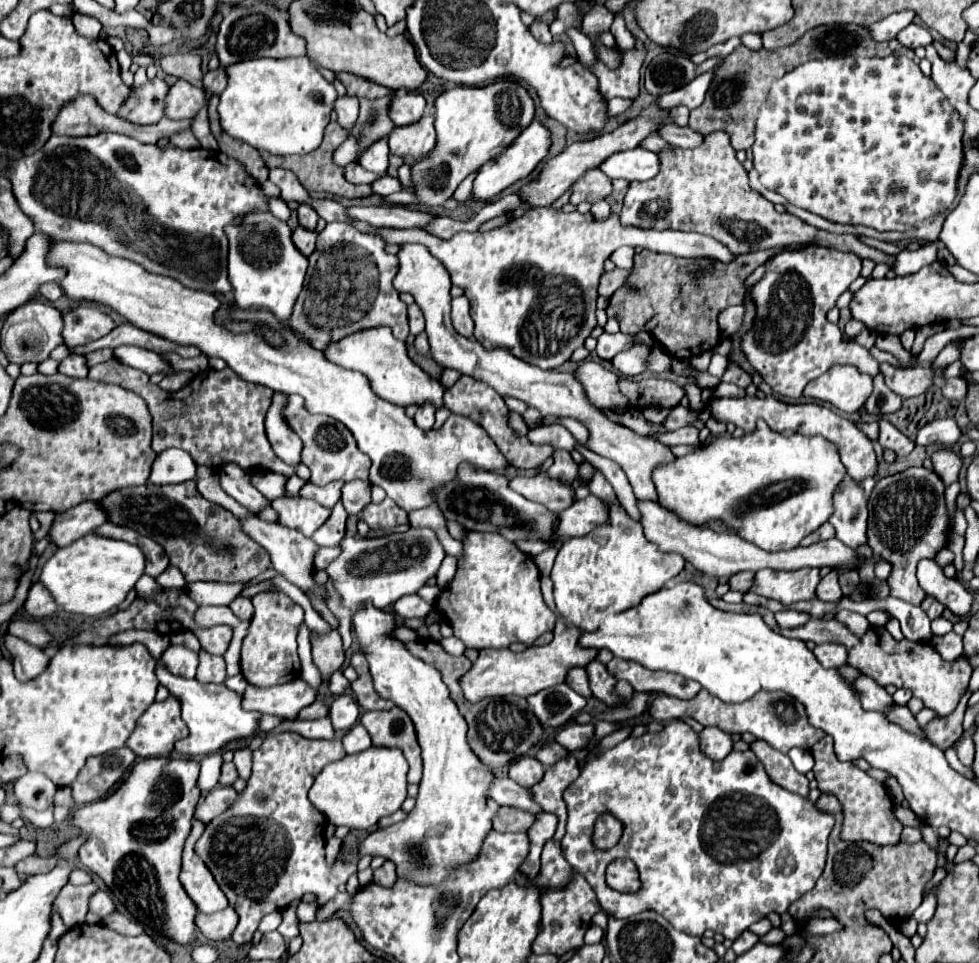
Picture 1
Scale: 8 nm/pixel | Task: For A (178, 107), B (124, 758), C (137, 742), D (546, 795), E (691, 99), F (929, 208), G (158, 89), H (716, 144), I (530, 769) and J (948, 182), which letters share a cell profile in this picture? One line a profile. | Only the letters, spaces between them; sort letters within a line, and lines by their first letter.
A
B
C
D
E
F J
G
H
I

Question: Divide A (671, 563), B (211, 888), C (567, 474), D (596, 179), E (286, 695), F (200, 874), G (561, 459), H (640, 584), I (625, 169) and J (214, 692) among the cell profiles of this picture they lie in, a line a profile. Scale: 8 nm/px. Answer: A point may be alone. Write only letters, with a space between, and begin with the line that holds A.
A H
B F
C G
D
E
I
J

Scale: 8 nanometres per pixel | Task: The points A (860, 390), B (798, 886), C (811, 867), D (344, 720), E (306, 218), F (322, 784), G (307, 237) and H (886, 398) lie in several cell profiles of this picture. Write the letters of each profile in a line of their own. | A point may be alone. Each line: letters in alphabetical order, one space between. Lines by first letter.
A
B C
D
E
F
G
H

